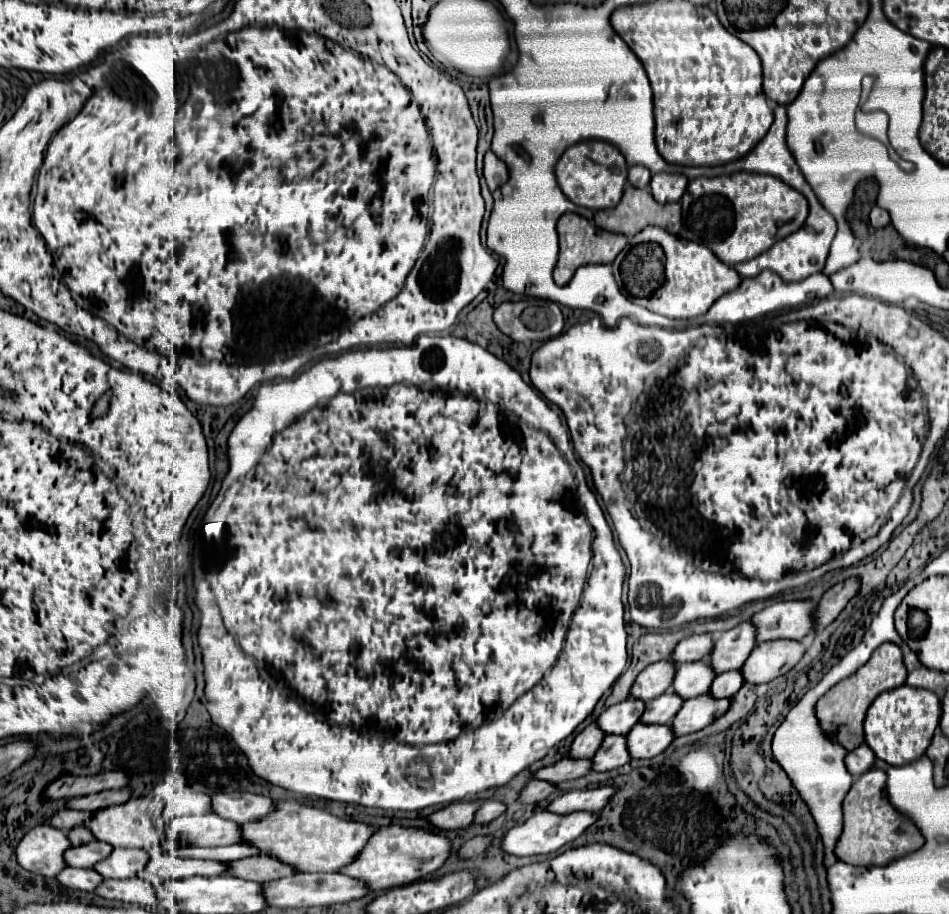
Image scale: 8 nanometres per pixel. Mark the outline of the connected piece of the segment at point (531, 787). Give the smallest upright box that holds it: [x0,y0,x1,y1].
[519,780,555,804]

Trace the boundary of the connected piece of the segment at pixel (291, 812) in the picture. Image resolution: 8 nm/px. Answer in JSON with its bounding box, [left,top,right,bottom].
[241,800,375,872]

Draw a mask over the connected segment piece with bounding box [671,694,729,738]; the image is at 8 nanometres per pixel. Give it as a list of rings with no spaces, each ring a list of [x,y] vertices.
[[[709,694],[685,700],[681,710],[677,712],[675,720],[671,722],[675,738],[693,734],[693,732],[709,726],[715,718],[725,714],[727,708],[729,708],[729,700],[715,700],[715,698],[709,698]]]

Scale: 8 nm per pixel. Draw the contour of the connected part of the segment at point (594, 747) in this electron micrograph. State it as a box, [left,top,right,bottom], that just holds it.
[569,724,605,760]

